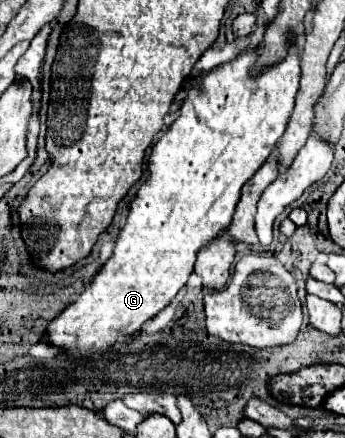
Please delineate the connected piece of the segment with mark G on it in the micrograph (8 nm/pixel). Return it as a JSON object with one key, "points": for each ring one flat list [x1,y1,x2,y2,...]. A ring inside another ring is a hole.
{"points":[[296,39,288,43,286,57,282,61,268,65,254,75,252,71,258,65,258,55,258,47,250,47,232,61,192,79,192,83,184,89,186,95,180,115,152,149,148,159,148,179,130,203,126,225,118,235,110,259,96,273,92,285,46,327,48,341,52,345,66,347,68,353,82,359,92,351,106,351,120,335,140,331,140,327,162,311,186,285,194,271,198,249,208,245,214,235,230,225,242,185,270,157,276,141,286,129,300,81,300,51]]}

